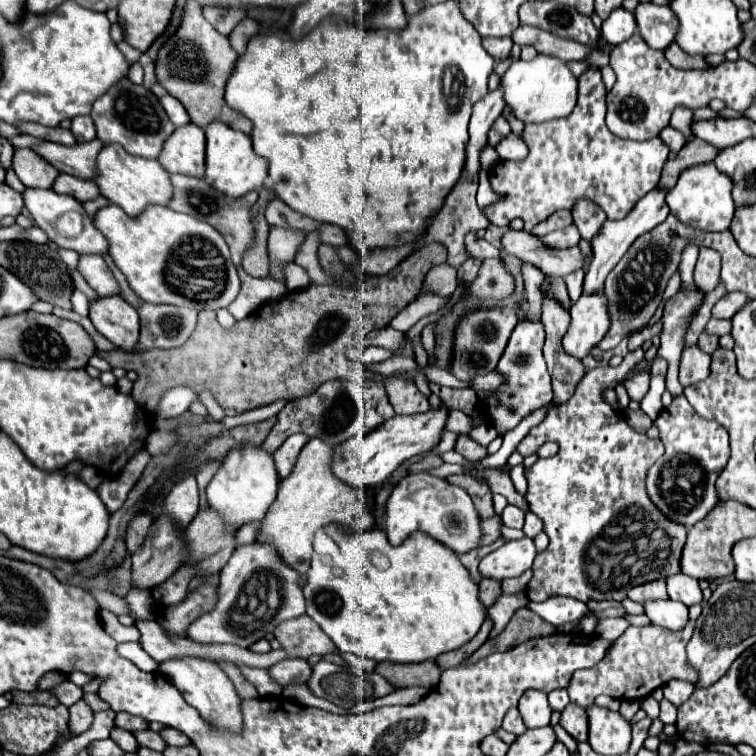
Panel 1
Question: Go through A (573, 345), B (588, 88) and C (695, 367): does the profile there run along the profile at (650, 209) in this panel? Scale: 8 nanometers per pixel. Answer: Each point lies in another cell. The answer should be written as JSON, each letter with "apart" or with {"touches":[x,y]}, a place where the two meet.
{"A":{"touches":[592,292]},"B":{"touches":[632,207]},"C":"apart"}

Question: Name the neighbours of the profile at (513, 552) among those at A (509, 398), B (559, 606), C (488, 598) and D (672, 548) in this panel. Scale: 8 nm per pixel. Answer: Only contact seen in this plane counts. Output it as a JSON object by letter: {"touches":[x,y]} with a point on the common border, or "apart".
{"A":"apart","B":"apart","C":{"touches":[491,578]},"D":{"touches":[533,560]}}

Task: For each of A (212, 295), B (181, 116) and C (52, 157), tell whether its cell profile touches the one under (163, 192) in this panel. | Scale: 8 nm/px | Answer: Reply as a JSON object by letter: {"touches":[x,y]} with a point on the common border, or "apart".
{"A":{"touches":[141,212]},"B":"apart","C":{"touches":[95,162]}}

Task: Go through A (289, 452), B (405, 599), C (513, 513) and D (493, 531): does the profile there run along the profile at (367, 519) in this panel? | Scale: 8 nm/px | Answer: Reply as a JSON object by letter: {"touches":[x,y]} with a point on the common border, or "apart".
{"A":{"touches":[295,461]},"B":{"touches":[316,535]},"C":"apart","D":"apart"}

